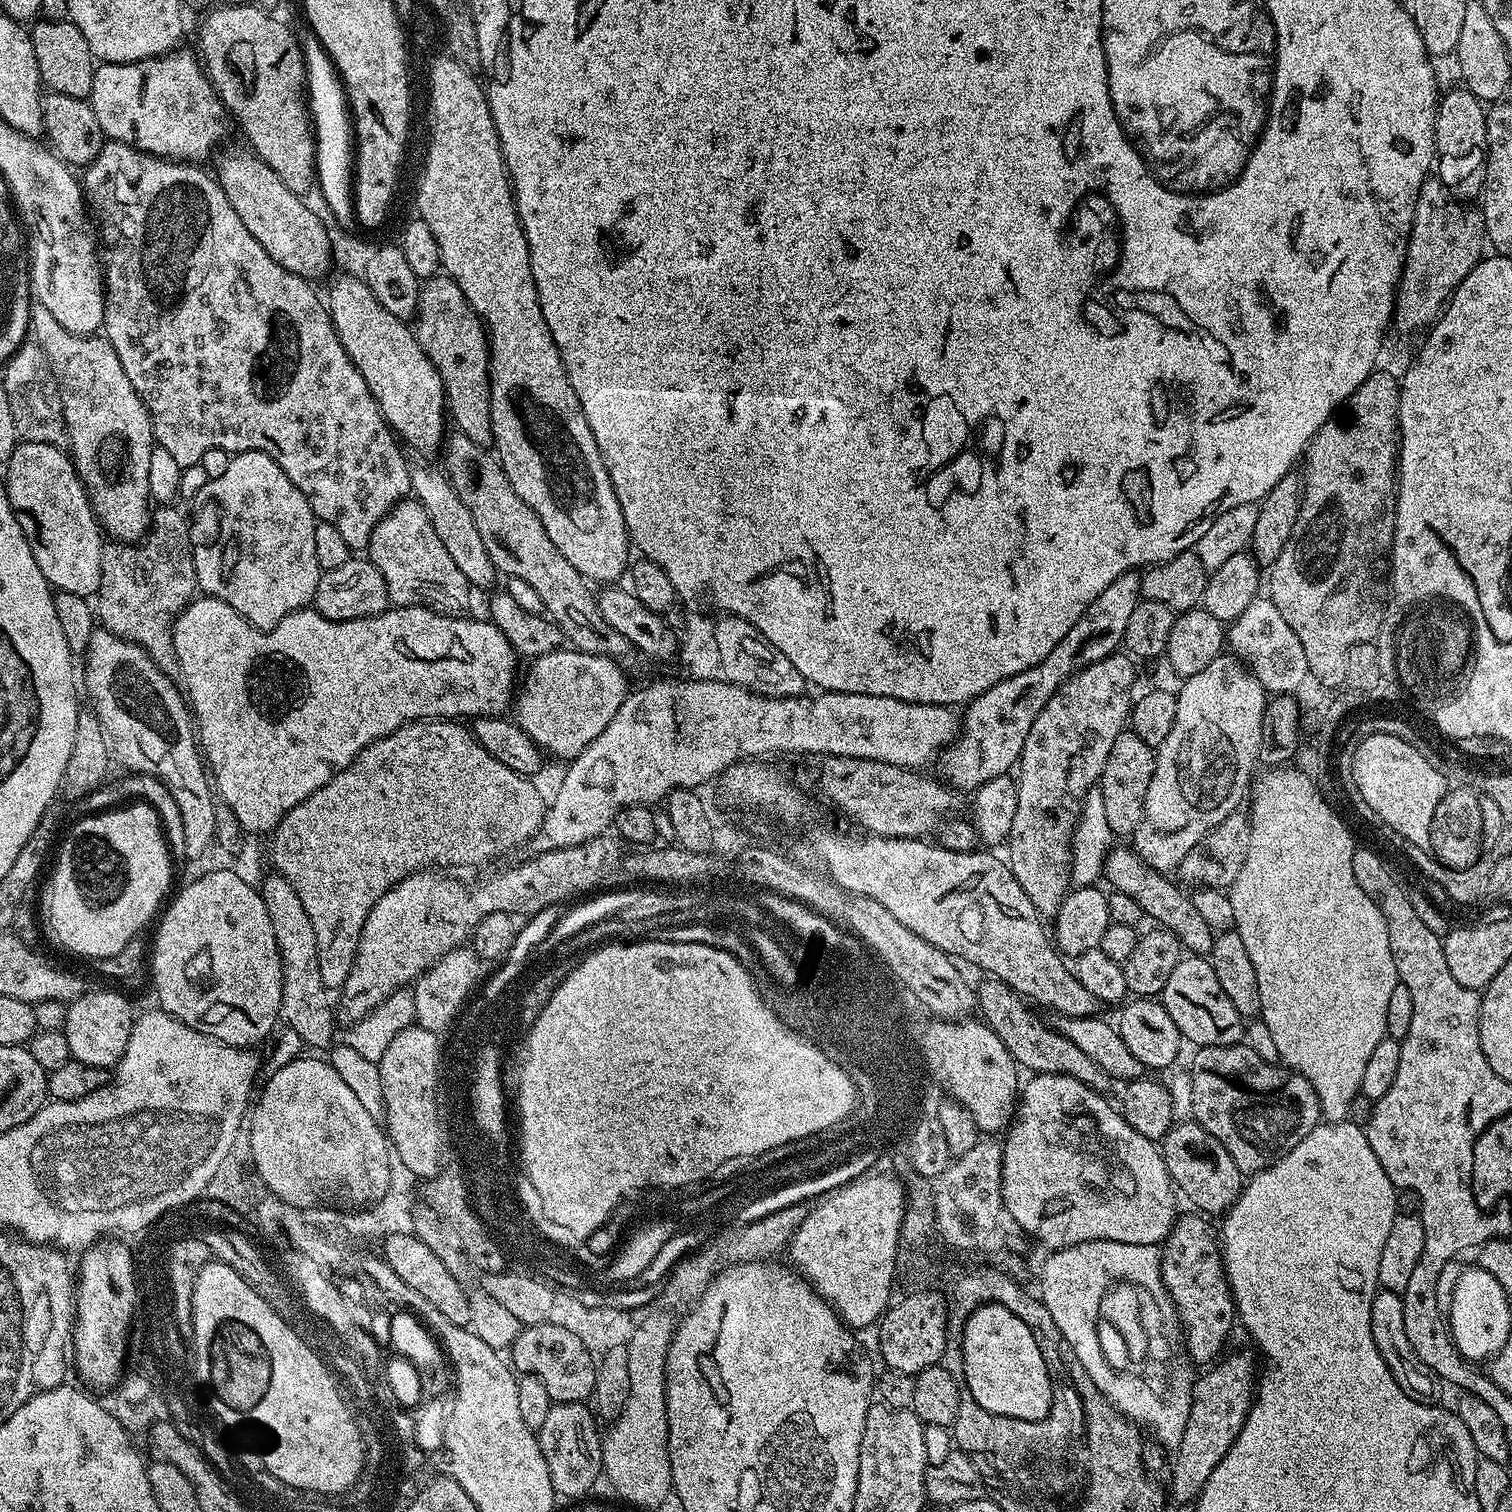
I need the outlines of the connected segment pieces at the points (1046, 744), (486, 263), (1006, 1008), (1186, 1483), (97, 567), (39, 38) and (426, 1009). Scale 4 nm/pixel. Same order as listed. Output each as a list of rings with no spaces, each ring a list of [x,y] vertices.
[[[1113,654],[1074,673],[1052,695],[1050,702],[1042,706],[1042,714],[1034,718],[1034,726],[1030,726],[1030,734],[1026,734],[1018,761],[1018,810],[1014,810],[1014,822],[1006,841],[1006,863],[1041,917],[1055,918],[1068,897],[1072,879],[1072,831],[1076,829],[1085,798],[1097,787],[1106,758],[1110,758],[1110,750],[1114,747],[1114,738],[1125,732],[1129,723],[1134,703],[1132,683],[1136,680],[1135,666],[1133,657]]]
[[[444,54],[441,60],[436,60],[432,64],[432,69],[428,72],[428,84],[432,87],[432,93],[428,100],[432,103],[432,137],[428,140],[428,157],[424,160],[424,173],[420,176],[420,189],[416,192],[416,204],[420,207],[419,219],[430,226],[430,231],[434,233],[434,238],[438,242],[440,251],[440,262],[443,271],[451,276],[453,282],[462,290],[466,302],[473,308],[480,317],[488,337],[488,401],[490,402],[490,422],[492,423],[492,443],[494,455],[499,460],[506,478],[510,478],[510,486],[514,486],[514,494],[542,518],[542,526],[546,526],[546,534],[550,534],[550,542],[558,546],[558,551],[582,574],[585,580],[595,582],[597,585],[608,586],[620,575],[625,575],[630,564],[628,558],[628,548],[630,552],[630,541],[628,538],[628,527],[626,518],[622,518],[622,506],[616,497],[614,486],[610,482],[610,474],[602,462],[602,454],[598,450],[598,442],[594,442],[594,434],[590,430],[590,422],[586,422],[586,414],[578,402],[578,394],[574,394],[574,386],[570,386],[568,375],[564,369],[562,358],[556,349],[554,338],[542,318],[542,310],[538,302],[536,293],[536,283],[532,280],[532,267],[528,257],[528,243],[524,228],[520,225],[520,216],[516,213],[516,198],[512,194],[512,181],[508,174],[508,169],[504,166],[504,156],[500,153],[500,139],[498,130],[494,126],[494,118],[490,114],[488,105],[488,94],[485,85],[467,68],[467,63]]]
[[[984,978],[975,993],[983,1023],[987,1024],[990,1030],[994,1030],[998,1038],[1002,1038],[1006,1050],[1010,1050],[1021,1069],[1029,1068],[1029,1073],[1032,1074],[1066,1074],[1070,1078],[1078,1078],[1078,1082],[1095,1088],[1101,1094],[1109,1091],[1107,1088],[1110,1078],[1100,1069],[1098,1062],[1093,1062],[1083,1050],[1078,1050],[1078,1046],[1074,1046],[1070,1038],[1057,1032],[1051,1023],[1043,1024],[1031,1012],[1033,1009],[1029,1001],[1019,996],[1010,986],[995,978]]]
[[[1230,1352],[1204,1370],[1209,1372],[1201,1371],[1197,1375],[1189,1421],[1175,1453],[1176,1461],[1172,1464],[1170,1500],[1173,1505],[1189,1504],[1200,1495],[1210,1474],[1214,1474],[1214,1466],[1218,1466],[1218,1462],[1226,1458],[1226,1450],[1234,1446],[1246,1422],[1246,1414],[1252,1409],[1258,1379],[1257,1357],[1253,1353],[1252,1357],[1248,1352]]]
[[[29,440],[17,443],[6,462],[8,473],[2,476],[2,483],[30,542],[30,550],[34,550],[34,562],[38,562],[38,570],[42,570],[49,585],[56,592],[92,598],[100,590],[106,544],[100,541],[100,522],[92,512],[88,492],[78,478],[71,455],[58,445]]]
[[[37,19],[31,25],[30,35],[34,46],[34,58],[38,58],[38,74],[41,85],[48,92],[70,94],[70,98],[88,100],[94,86],[94,74],[98,67],[90,50],[90,42],[86,42],[82,30],[74,26],[72,21]]]
[[[468,946],[450,950],[442,959],[434,961],[417,977],[411,989],[416,1011],[415,1023],[437,1034],[443,1033],[443,1028],[448,1028],[451,1024],[453,1027],[454,1021],[461,1015],[462,1009],[481,983],[480,967],[480,957]]]

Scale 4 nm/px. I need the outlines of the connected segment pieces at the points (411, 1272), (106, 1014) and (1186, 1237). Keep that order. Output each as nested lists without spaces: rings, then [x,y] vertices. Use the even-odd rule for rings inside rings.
[[[410,1233],[390,1234],[383,1237],[382,1244],[384,1244],[382,1249],[384,1261],[390,1266],[390,1270],[394,1270],[394,1274],[398,1274],[398,1278],[402,1278],[402,1282],[406,1282],[406,1286],[418,1290],[418,1294],[424,1295],[444,1317],[450,1318],[454,1326],[469,1327],[469,1289],[460,1285],[461,1277],[450,1274],[450,1270],[446,1270],[446,1262],[442,1262],[438,1252],[422,1242],[419,1235]]]
[[[88,990],[77,1000],[71,1001],[67,1005],[67,1010],[62,1031],[66,1042],[70,1042],[72,1059],[86,1066],[115,1069],[126,1051],[126,1042],[130,1042],[130,1030],[134,1019],[131,1002],[120,992]]]
[[[1181,1215],[1164,1241],[1160,1277],[1167,1299],[1172,1301],[1172,1307],[1176,1309],[1187,1355],[1197,1365],[1207,1365],[1225,1351],[1224,1343],[1232,1332],[1232,1323],[1235,1325],[1238,1317],[1236,1303],[1232,1301],[1232,1291],[1228,1288],[1224,1273],[1224,1258],[1220,1254],[1217,1229],[1211,1228],[1203,1215],[1191,1215]]]

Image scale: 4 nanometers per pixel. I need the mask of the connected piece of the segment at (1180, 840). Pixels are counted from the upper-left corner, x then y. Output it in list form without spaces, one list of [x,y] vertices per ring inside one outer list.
[[[1221,654],[1214,658],[1214,662],[1210,662],[1210,666],[1202,666],[1202,670],[1198,670],[1198,674],[1187,677],[1183,681],[1184,684],[1178,688],[1176,692],[1177,713],[1174,714],[1174,726],[1170,730],[1170,734],[1166,734],[1166,742],[1162,742],[1160,747],[1155,749],[1156,765],[1154,766],[1154,778],[1150,778],[1150,790],[1146,790],[1146,802],[1144,803],[1144,817],[1140,820],[1140,825],[1136,827],[1136,831],[1130,837],[1131,847],[1142,858],[1142,862],[1146,866],[1150,866],[1156,872],[1165,874],[1179,869],[1182,858],[1186,858],[1186,854],[1190,854],[1190,850],[1194,850],[1194,846],[1198,846],[1198,842],[1210,830],[1214,830],[1214,826],[1221,824],[1223,820],[1231,812],[1237,811],[1241,807],[1240,803],[1245,803],[1246,797],[1250,792],[1250,785],[1253,783],[1254,775],[1252,771],[1258,768],[1259,743],[1262,742],[1262,718],[1264,717],[1264,706],[1266,703],[1266,691],[1252,675],[1251,671],[1236,656],[1232,654]]]

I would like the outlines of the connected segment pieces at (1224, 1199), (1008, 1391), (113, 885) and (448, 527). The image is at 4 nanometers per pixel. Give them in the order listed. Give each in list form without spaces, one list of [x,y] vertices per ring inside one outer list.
[[[1194,1118],[1173,1123],[1171,1130],[1165,1134],[1159,1145],[1159,1150],[1164,1155],[1166,1170],[1170,1174],[1177,1193],[1183,1199],[1185,1196],[1196,1207],[1193,1209],[1197,1213],[1219,1217],[1227,1212],[1232,1207],[1232,1203],[1240,1197],[1242,1173],[1238,1170],[1238,1166],[1234,1166],[1234,1158],[1230,1158],[1230,1154],[1226,1154],[1226,1146],[1222,1146],[1222,1142],[1218,1142],[1218,1138],[1214,1138],[1214,1134],[1210,1134]]]
[[[984,1304],[978,1310],[974,1310],[968,1315],[968,1320],[964,1324],[966,1335],[962,1338],[962,1358],[965,1359],[964,1377],[962,1379],[963,1387],[966,1389],[967,1395],[982,1408],[989,1412],[992,1417],[1009,1416],[1012,1419],[1024,1420],[1047,1420],[1053,1414],[1052,1412],[1052,1376],[1048,1373],[1048,1364],[1044,1361],[1044,1352],[1040,1349],[1037,1333],[1022,1318],[1018,1318],[1018,1314],[1010,1314],[1010,1310],[1006,1310],[1006,1306],[998,1306],[997,1304]]]
[[[143,802],[120,807],[124,808],[109,807],[103,812],[79,817],[81,820],[69,830],[60,848],[56,869],[48,880],[48,897],[44,900],[48,907],[48,924],[57,942],[76,956],[89,956],[92,962],[118,954],[126,942],[137,939],[141,935],[140,931],[151,922],[152,915],[154,920],[161,911],[169,895],[168,887],[172,884],[174,857],[168,847],[159,814]]]
[[[434,468],[411,469],[412,490],[411,495],[426,510],[430,521],[434,525],[439,540],[446,546],[447,553],[452,561],[462,570],[471,587],[488,588],[498,579],[498,573],[494,562],[490,562],[490,554],[486,554],[486,546],[482,542],[482,534],[478,534],[478,526],[474,526],[474,518],[470,510],[466,510],[466,502],[458,498],[454,486],[449,482],[443,471]]]

